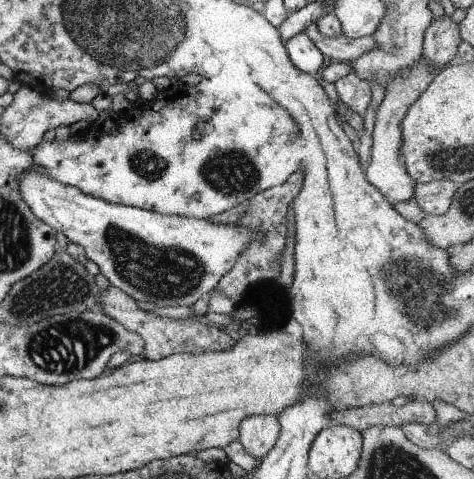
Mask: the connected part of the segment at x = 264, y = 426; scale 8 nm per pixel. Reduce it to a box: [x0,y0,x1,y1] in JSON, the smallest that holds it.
[238,414,279,460]

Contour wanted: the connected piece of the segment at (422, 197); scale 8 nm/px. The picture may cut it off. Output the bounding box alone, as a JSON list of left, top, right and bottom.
[412,179,457,216]

